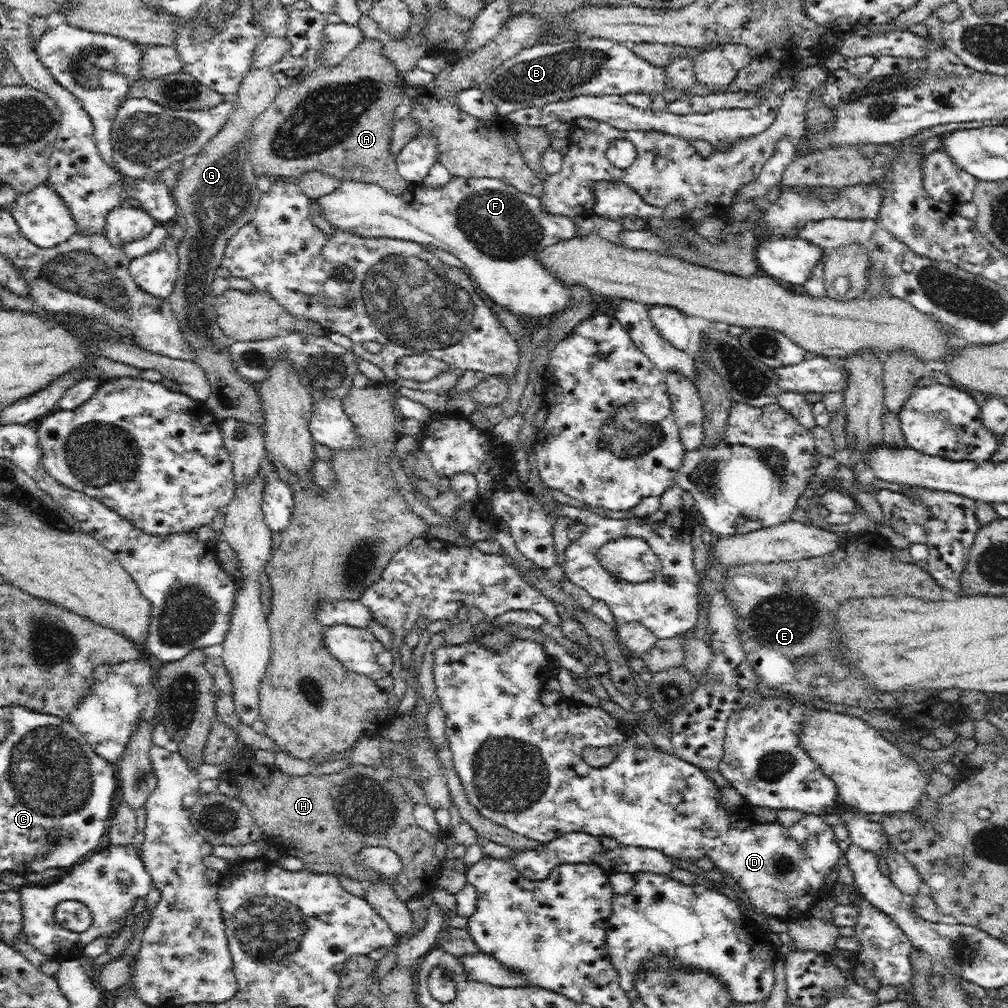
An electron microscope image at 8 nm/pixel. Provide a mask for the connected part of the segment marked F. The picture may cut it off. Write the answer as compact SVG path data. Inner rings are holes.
M452 177L448 183L438 188L422 182L410 186L403 196L396 196L378 184L345 180L340 181L334 192L322 195L316 201L322 214L336 229L364 238L388 237L417 242L424 246L432 244L454 254L460 259L463 269L470 275L478 290L518 318L526 320L548 315L554 317L571 306L568 287L538 261L538 252L574 238L574 219L542 209L538 197L520 192L500 179Z

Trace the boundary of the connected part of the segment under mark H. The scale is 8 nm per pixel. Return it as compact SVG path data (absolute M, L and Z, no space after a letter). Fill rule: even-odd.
M246 748L242 751L241 754L238 756L234 755L232 759L232 766L229 769L227 774L227 778L225 776L218 778L219 782L225 781L228 783L233 783L237 788L239 793L239 797L241 801L244 802L244 805L250 810L251 816L255 819L257 826L263 832L262 840L265 841L266 846L277 848L282 856L293 856L301 861L304 862L305 868L309 871L313 871L314 873L336 873L344 874L348 878L352 878L352 880L359 880L362 882L387 882L390 886L393 887L393 891L397 894L397 897L408 901L412 899L416 895L425 894L427 895L428 891L434 887L435 881L438 878L439 873L442 869L442 861L436 857L435 854L435 844L437 842L436 838L432 833L429 833L427 830L422 829L418 824L415 822L415 817L413 816L415 810L415 802L414 800L406 793L404 786L401 781L400 775L394 772L394 767L390 765L382 764L379 767L369 767L364 766L363 764L352 764L347 769L340 770L336 773L331 774L307 774L302 776L293 776L288 775L281 771L281 769L277 768L275 765L272 766L265 766L260 764L254 756L250 755L246 752ZM368 847L385 847L394 851L400 857L400 861L403 864L403 871L396 875L393 878L386 878L380 872L376 870L372 870L365 866L365 864L360 863L358 861L358 856L360 856L360 852L362 849Z

